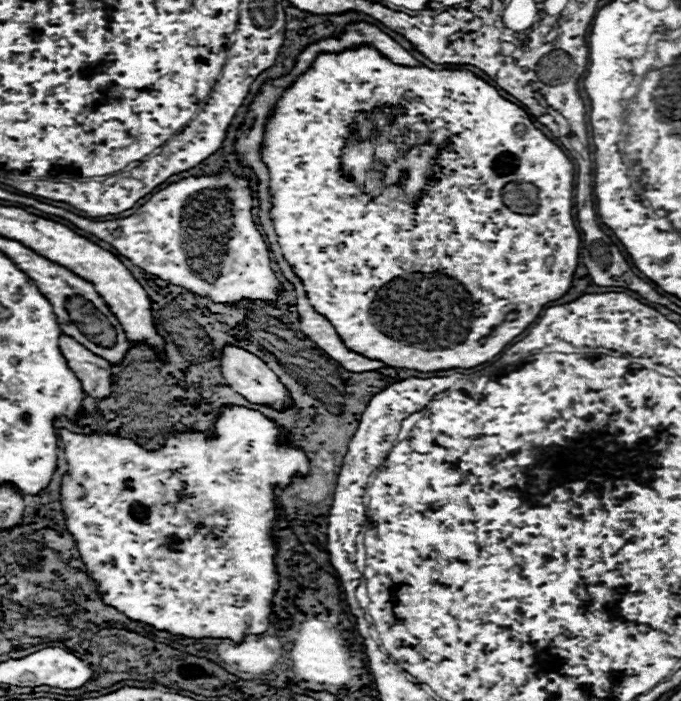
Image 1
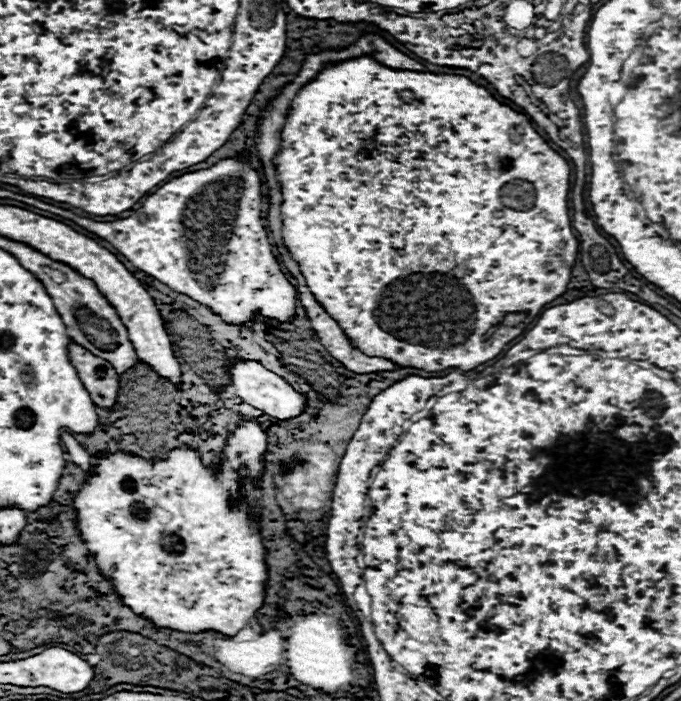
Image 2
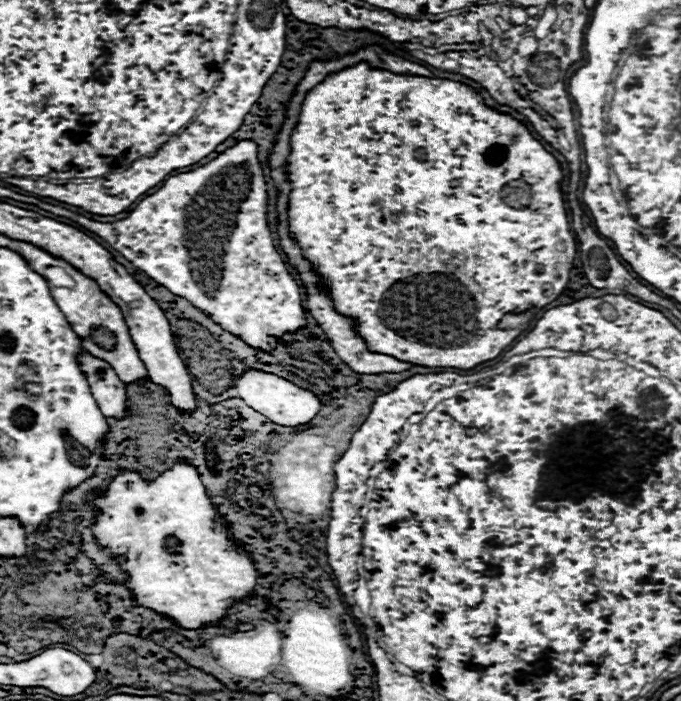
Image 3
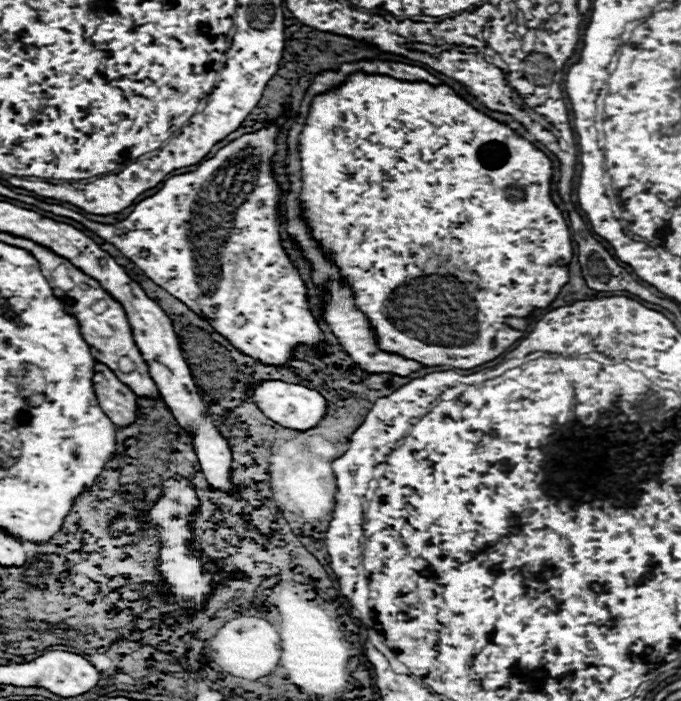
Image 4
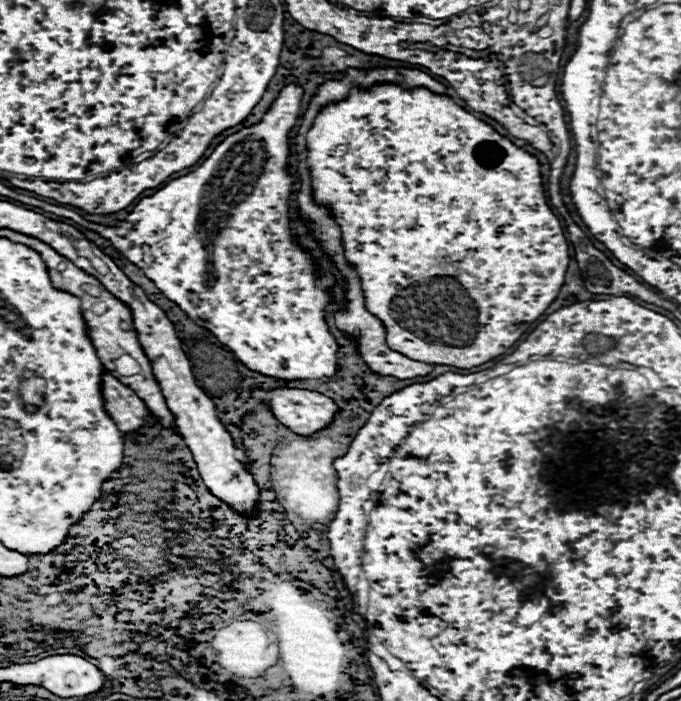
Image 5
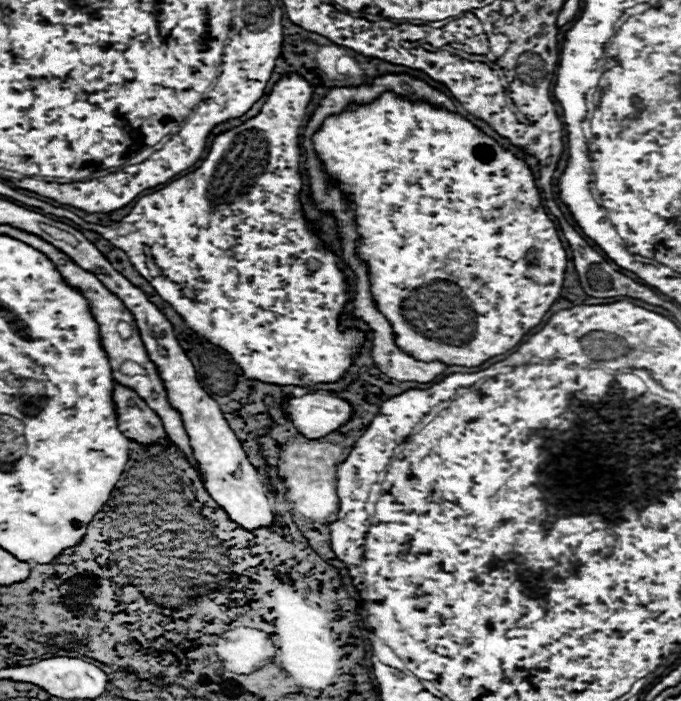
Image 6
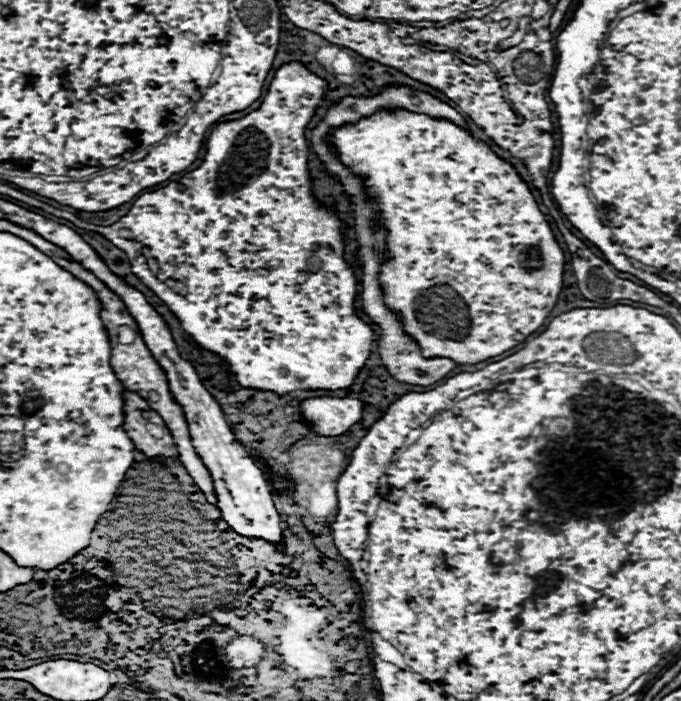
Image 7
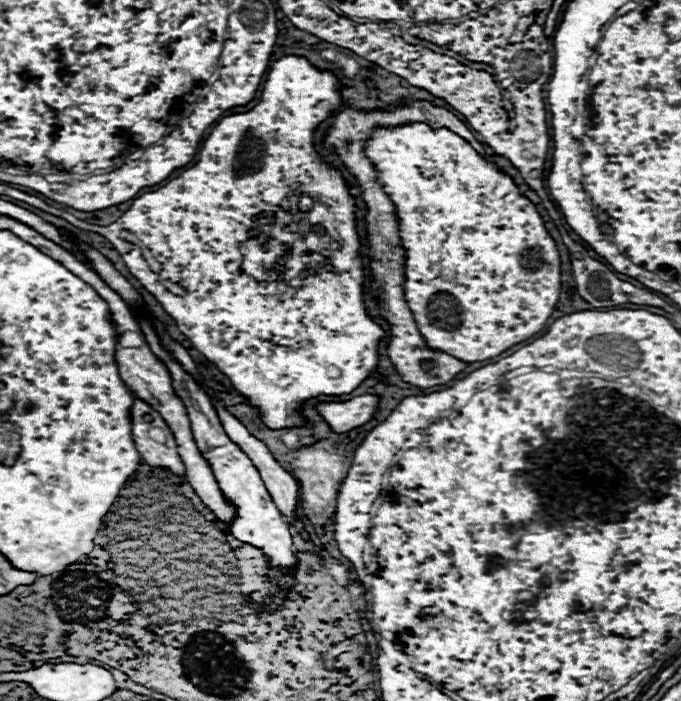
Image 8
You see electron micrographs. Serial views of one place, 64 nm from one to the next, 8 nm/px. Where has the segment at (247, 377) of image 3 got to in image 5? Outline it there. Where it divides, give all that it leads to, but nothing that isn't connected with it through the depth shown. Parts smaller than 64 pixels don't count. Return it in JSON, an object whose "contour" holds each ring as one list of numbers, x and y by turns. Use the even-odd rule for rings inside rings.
{"contour":[[300,388,270,390,266,404,280,424,302,436,326,428,338,410,328,396]]}

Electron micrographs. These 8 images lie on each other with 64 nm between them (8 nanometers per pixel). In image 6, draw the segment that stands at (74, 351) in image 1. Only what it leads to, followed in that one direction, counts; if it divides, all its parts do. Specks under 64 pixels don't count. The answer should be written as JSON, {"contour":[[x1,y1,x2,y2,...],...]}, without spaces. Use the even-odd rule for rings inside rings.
{"contour":[[116,382,116,414,120,414,120,430,140,444,164,442,166,432,160,418,148,408,148,404,130,388]]}

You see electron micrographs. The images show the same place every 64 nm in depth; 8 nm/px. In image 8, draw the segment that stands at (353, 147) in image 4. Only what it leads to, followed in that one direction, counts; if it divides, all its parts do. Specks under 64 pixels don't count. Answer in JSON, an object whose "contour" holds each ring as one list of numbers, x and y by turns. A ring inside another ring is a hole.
{"contour":[[424,122,404,124,398,128,372,130,370,138,364,144,364,154,370,156,370,160,374,162,374,168,378,172,378,182,384,186,388,198,396,206,398,236,400,236,402,246,406,248,404,282,402,282,404,298,416,318,416,326,418,326,424,342,428,344,428,348,446,352,464,362,482,362,482,360,502,354,504,350,512,348,514,344,524,342,526,338,534,336,536,332,540,332,544,328,546,320,550,318,550,314,558,302,558,294,560,294,560,276,562,276,560,274,560,252,558,252,556,242,552,240,550,232,546,230,536,206,526,196,520,194,520,188,514,184,514,180,506,172,502,172,490,158,486,158,486,156,482,158,482,154,478,154,468,142,464,142,464,138,460,138,458,134,452,134,452,130,432,128]]}

